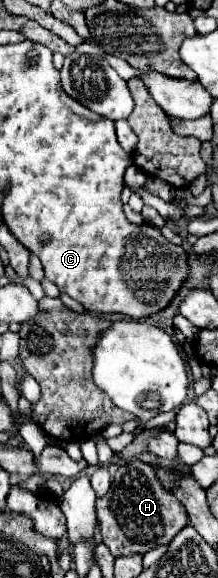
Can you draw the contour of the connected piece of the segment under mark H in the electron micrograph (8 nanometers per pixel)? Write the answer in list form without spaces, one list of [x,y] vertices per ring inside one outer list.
[[[138,458],[122,462],[114,470],[110,492],[102,498],[96,498],[96,514],[102,542],[108,546],[112,556],[144,554],[154,546],[170,544],[188,522],[186,510],[182,508],[180,500],[162,486],[156,476],[156,468]]]

